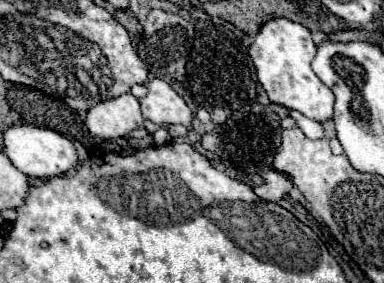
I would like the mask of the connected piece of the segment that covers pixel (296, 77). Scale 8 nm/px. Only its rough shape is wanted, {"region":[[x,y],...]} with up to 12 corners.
{"region":[[279,17],[249,55],[273,103],[333,117],[309,29]]}

